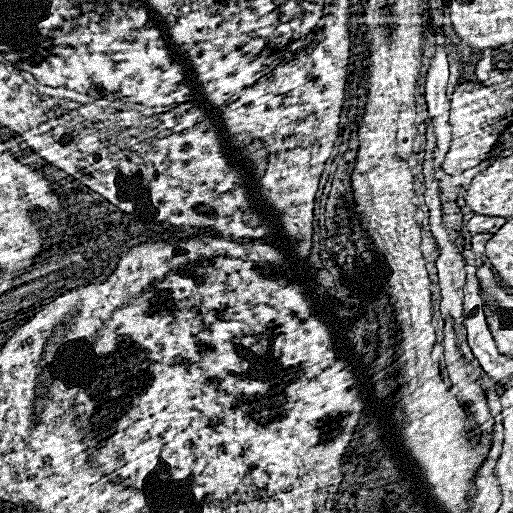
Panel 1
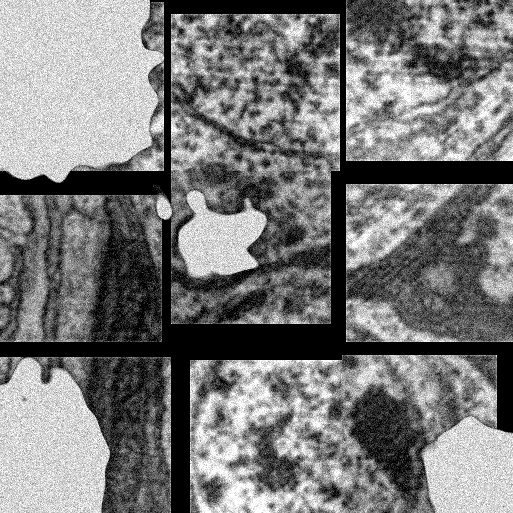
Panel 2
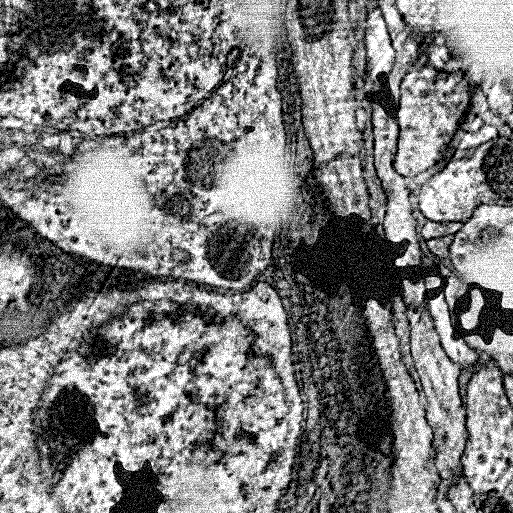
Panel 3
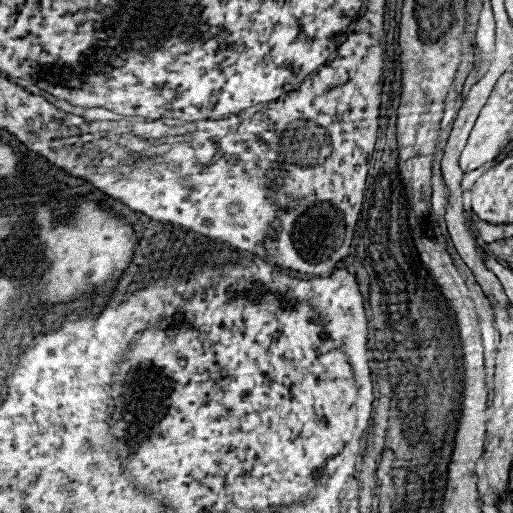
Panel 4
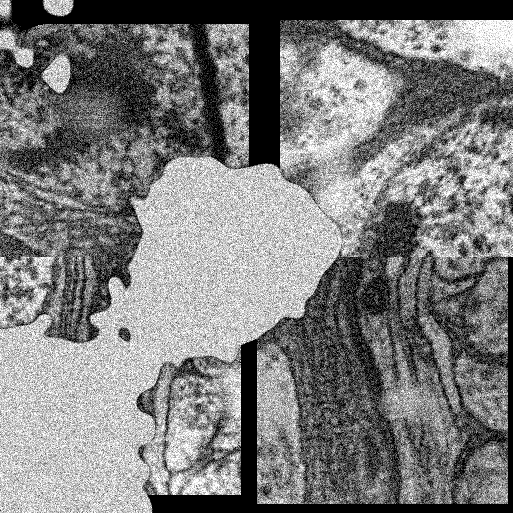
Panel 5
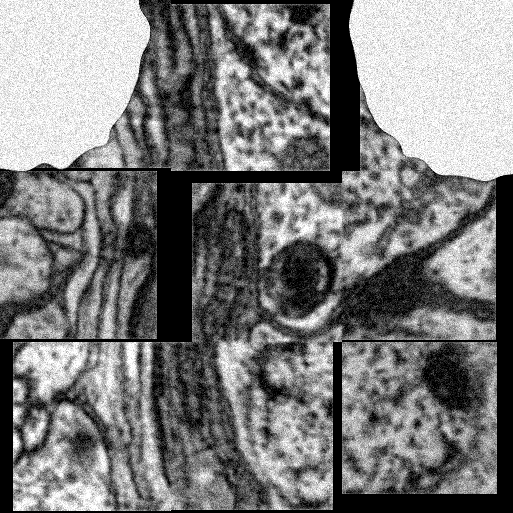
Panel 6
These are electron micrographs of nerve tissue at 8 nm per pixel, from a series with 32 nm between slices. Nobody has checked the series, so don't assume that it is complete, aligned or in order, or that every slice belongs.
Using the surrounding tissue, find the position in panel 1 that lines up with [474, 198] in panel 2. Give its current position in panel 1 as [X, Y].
[26, 162]

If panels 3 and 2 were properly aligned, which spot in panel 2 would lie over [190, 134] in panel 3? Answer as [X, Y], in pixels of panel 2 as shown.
[238, 157]

